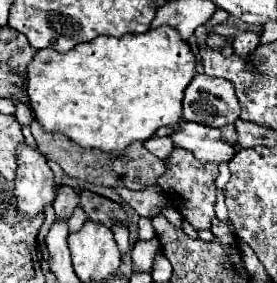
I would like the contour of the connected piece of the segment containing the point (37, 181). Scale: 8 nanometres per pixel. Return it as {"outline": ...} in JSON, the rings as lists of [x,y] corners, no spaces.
{"outline":[[[22,145],[18,149],[16,169],[16,213],[34,219],[52,205],[56,195],[54,171],[48,167],[46,157],[40,151]]]}

